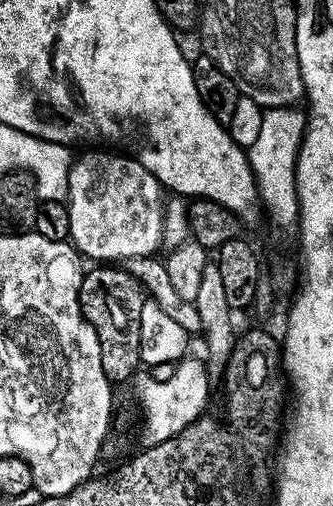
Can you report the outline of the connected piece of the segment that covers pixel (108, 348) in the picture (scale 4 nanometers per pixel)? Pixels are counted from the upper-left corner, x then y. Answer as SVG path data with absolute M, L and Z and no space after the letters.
M94 265L85 272L80 285L80 309L82 315L96 329L100 341L100 353L104 373L111 384L118 385L135 378L140 357L140 313L144 302L142 287L125 269L118 265Z

